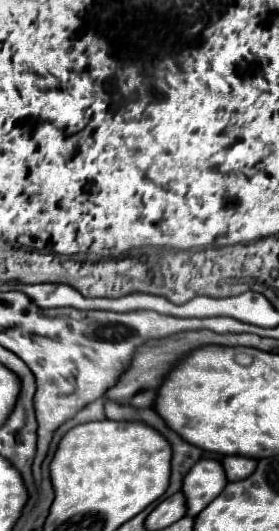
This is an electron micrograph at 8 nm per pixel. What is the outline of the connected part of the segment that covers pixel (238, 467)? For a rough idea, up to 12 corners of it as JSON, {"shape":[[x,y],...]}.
{"shape":[[224,456],[222,468],[230,482],[250,476],[256,460]]}

